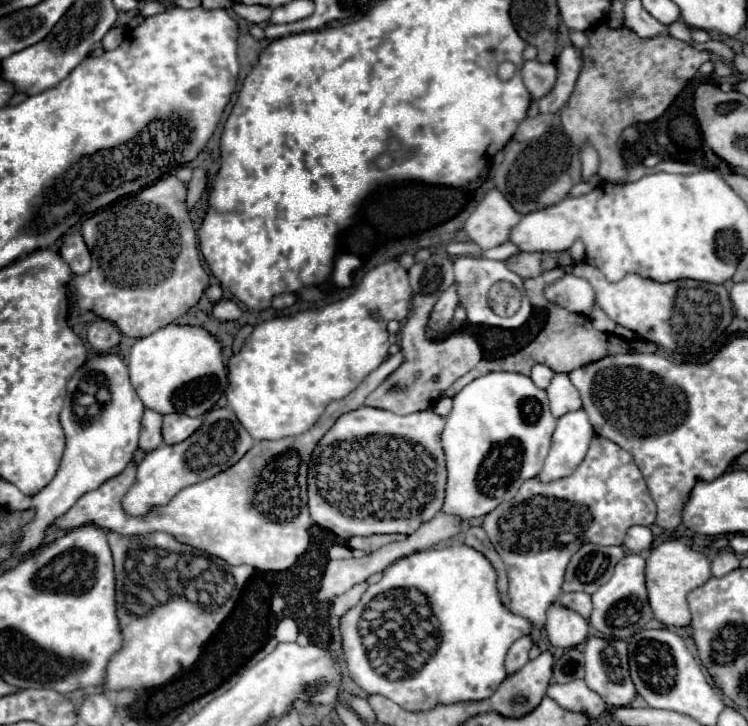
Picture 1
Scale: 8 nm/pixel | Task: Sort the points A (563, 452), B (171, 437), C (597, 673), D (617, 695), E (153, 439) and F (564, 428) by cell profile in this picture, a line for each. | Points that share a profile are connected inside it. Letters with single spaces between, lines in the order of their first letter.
A F
B
C D
E

